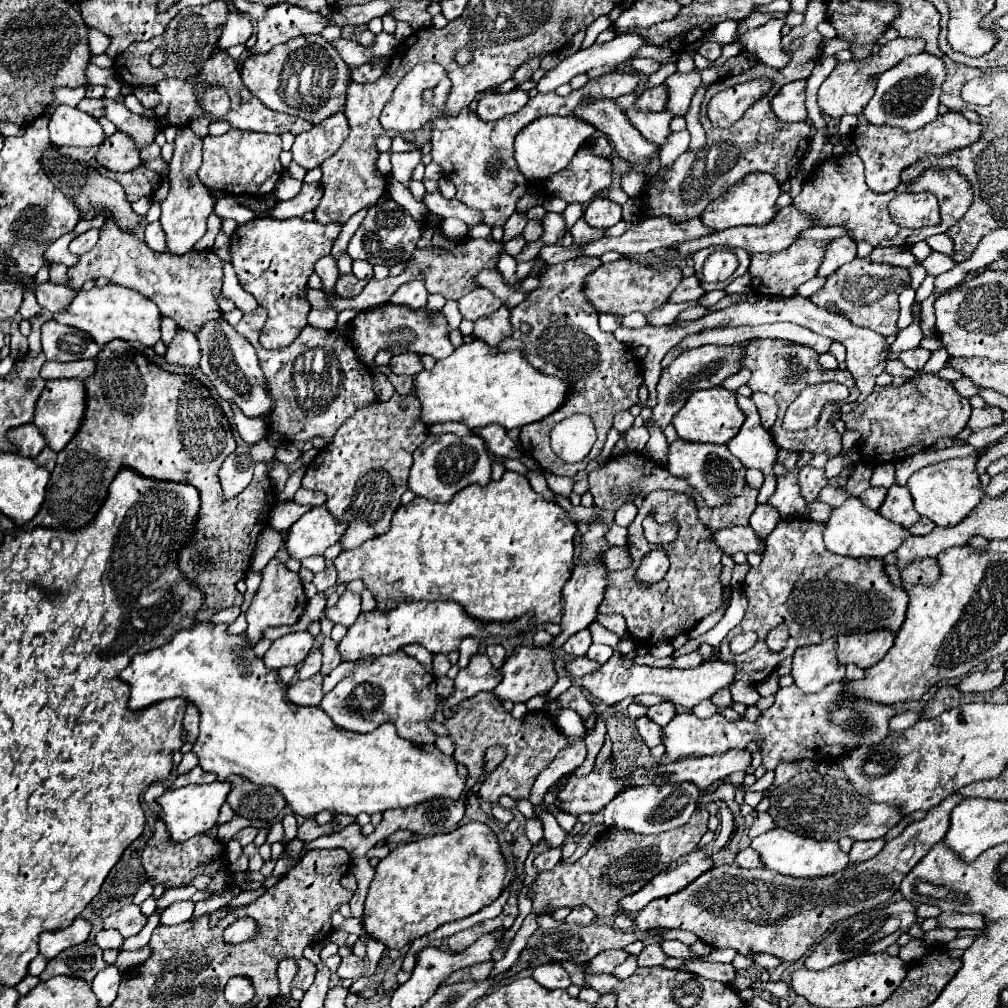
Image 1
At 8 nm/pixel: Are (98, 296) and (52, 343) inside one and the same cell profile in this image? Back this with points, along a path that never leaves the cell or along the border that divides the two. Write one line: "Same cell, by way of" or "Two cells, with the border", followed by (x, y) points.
Two cells, with the border (53, 318), (63, 325), (76, 327), (78, 330), (89, 334), (90, 338), (93, 338), (95, 343), (98, 343), (102, 348)

